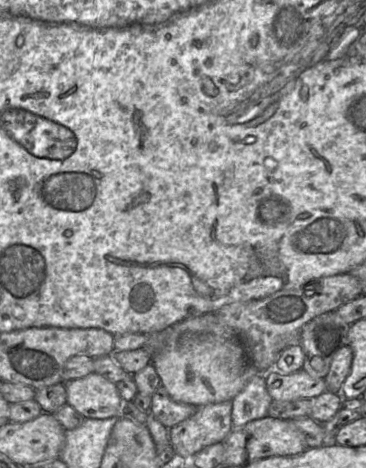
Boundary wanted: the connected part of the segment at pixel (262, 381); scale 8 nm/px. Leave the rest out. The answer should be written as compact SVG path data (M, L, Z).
M265 374L253 376L233 399L232 429L266 417L272 401L267 391Z

